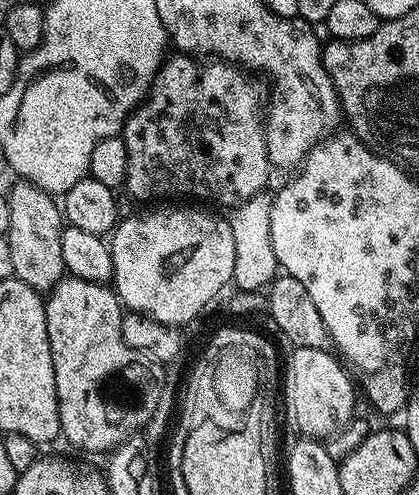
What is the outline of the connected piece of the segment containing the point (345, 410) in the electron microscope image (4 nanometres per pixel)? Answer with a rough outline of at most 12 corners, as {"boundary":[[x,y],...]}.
{"boundary":[[329,350],[284,359],[286,415],[325,441],[355,418],[356,383]]}

